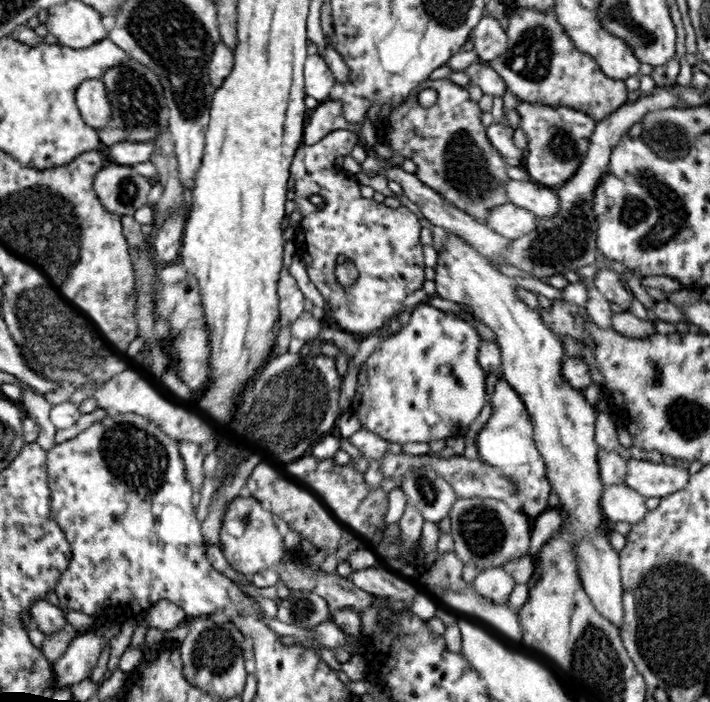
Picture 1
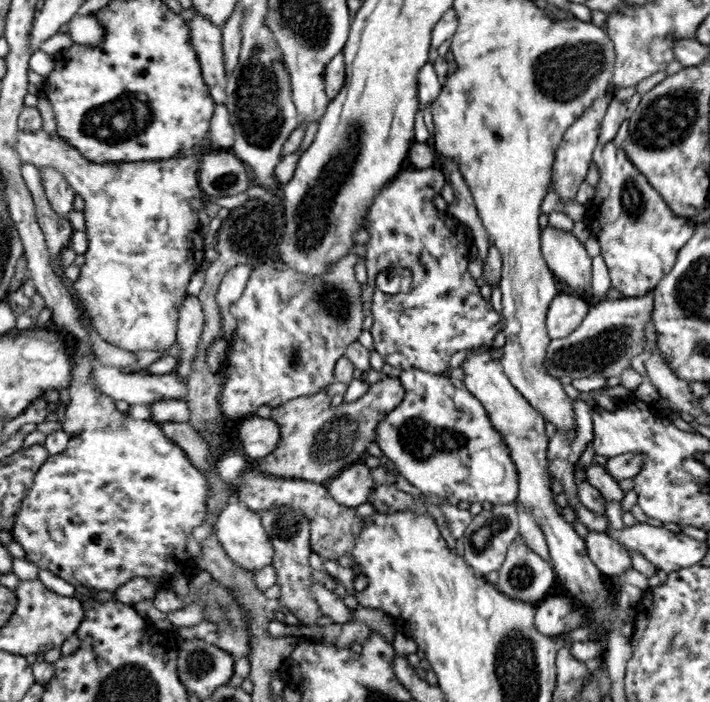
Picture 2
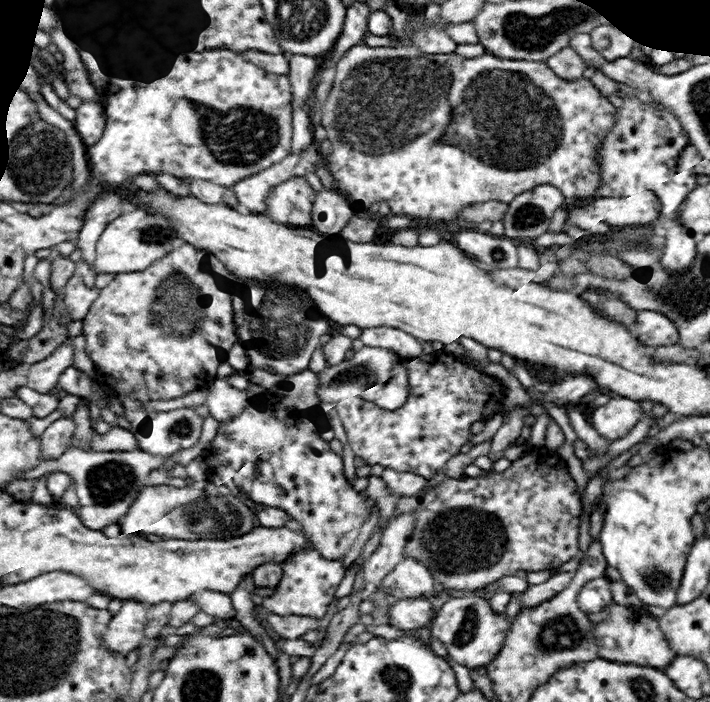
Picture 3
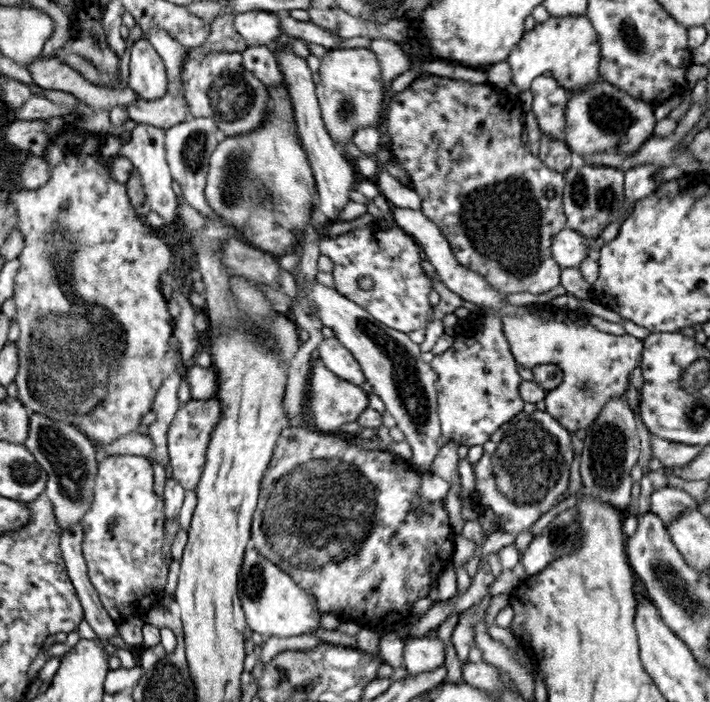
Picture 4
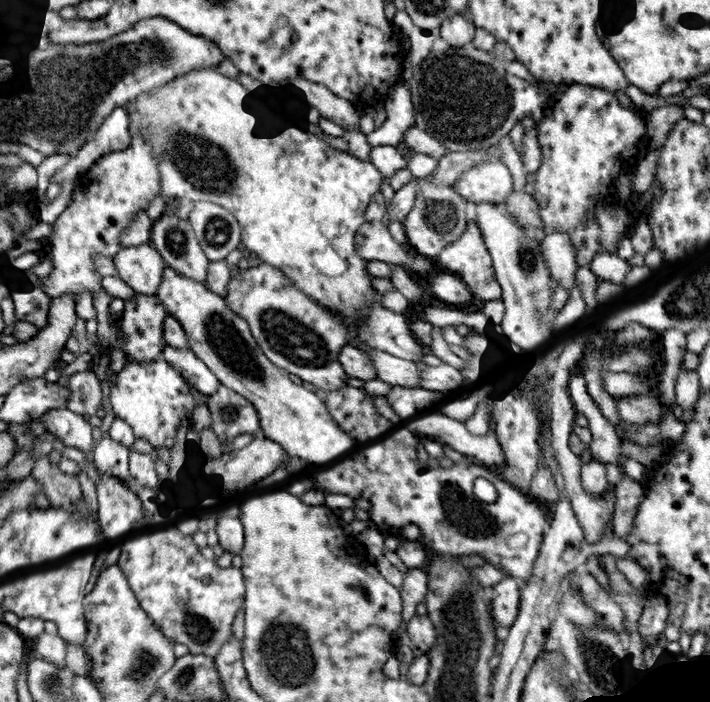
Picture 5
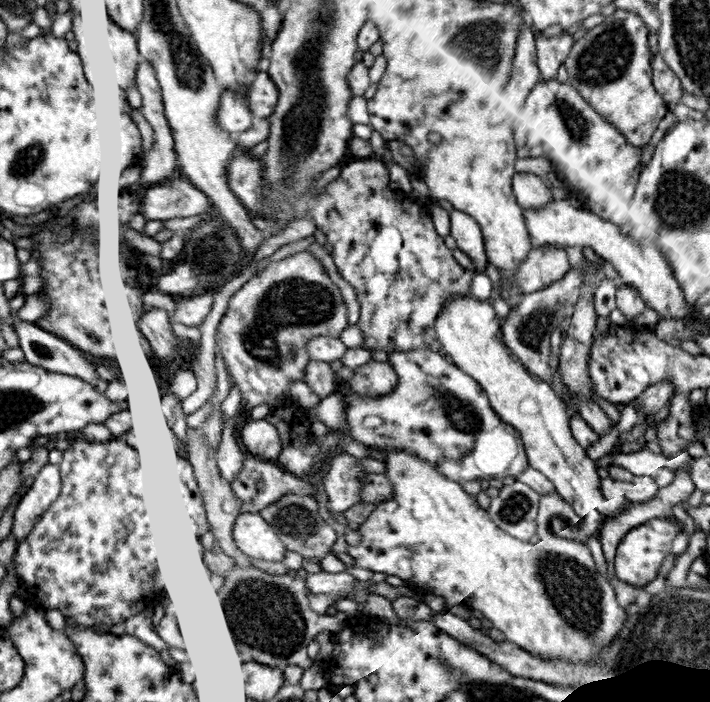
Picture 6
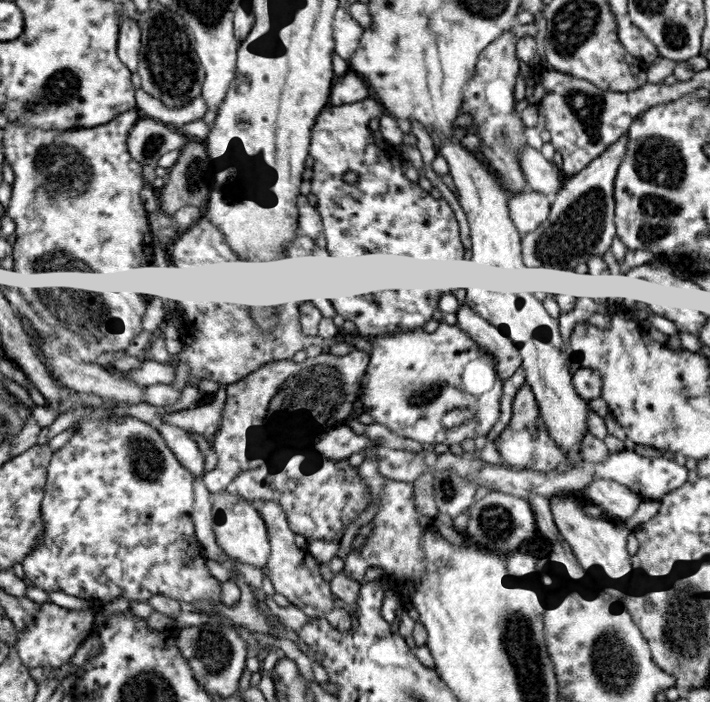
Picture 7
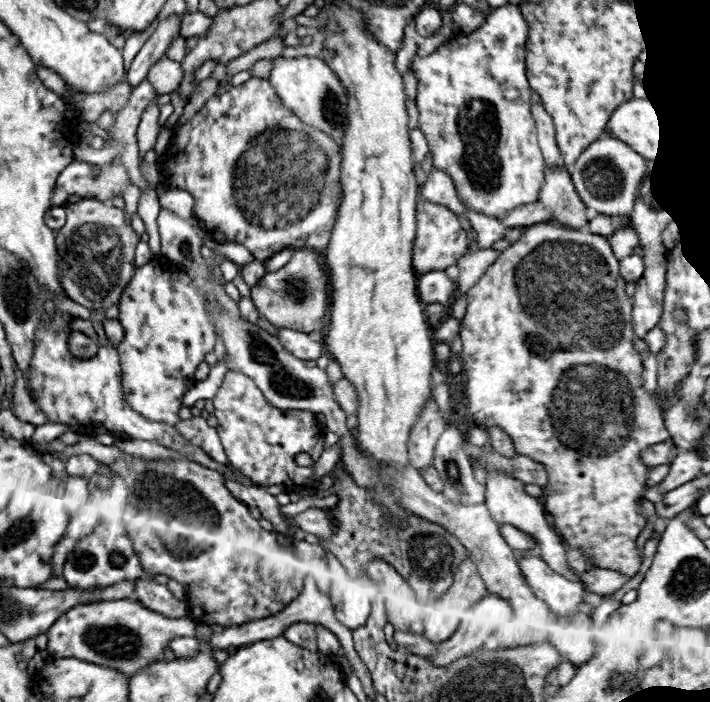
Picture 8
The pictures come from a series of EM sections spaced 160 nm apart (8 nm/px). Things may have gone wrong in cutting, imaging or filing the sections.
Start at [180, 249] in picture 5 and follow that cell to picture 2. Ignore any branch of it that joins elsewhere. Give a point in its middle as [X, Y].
[524, 575]

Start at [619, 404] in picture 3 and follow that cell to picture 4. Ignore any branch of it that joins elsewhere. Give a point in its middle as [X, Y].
[350, 80]

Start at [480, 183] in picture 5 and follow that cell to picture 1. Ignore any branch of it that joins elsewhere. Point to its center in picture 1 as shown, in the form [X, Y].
[248, 541]

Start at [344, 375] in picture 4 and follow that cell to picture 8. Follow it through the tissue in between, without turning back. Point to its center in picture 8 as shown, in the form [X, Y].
[299, 344]

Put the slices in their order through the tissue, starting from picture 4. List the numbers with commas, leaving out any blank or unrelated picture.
4, 8, 3, 1, 7, 2, 6, 5

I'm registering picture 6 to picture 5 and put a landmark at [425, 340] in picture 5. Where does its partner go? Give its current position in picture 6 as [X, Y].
[309, 387]

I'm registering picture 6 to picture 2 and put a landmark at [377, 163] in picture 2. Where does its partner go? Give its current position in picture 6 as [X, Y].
[327, 161]

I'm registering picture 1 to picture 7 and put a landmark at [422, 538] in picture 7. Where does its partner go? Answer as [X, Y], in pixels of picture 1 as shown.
[415, 539]

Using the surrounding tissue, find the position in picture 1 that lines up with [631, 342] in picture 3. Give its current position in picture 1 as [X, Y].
[245, 83]

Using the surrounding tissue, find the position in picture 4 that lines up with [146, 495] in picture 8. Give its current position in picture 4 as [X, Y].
[520, 244]

